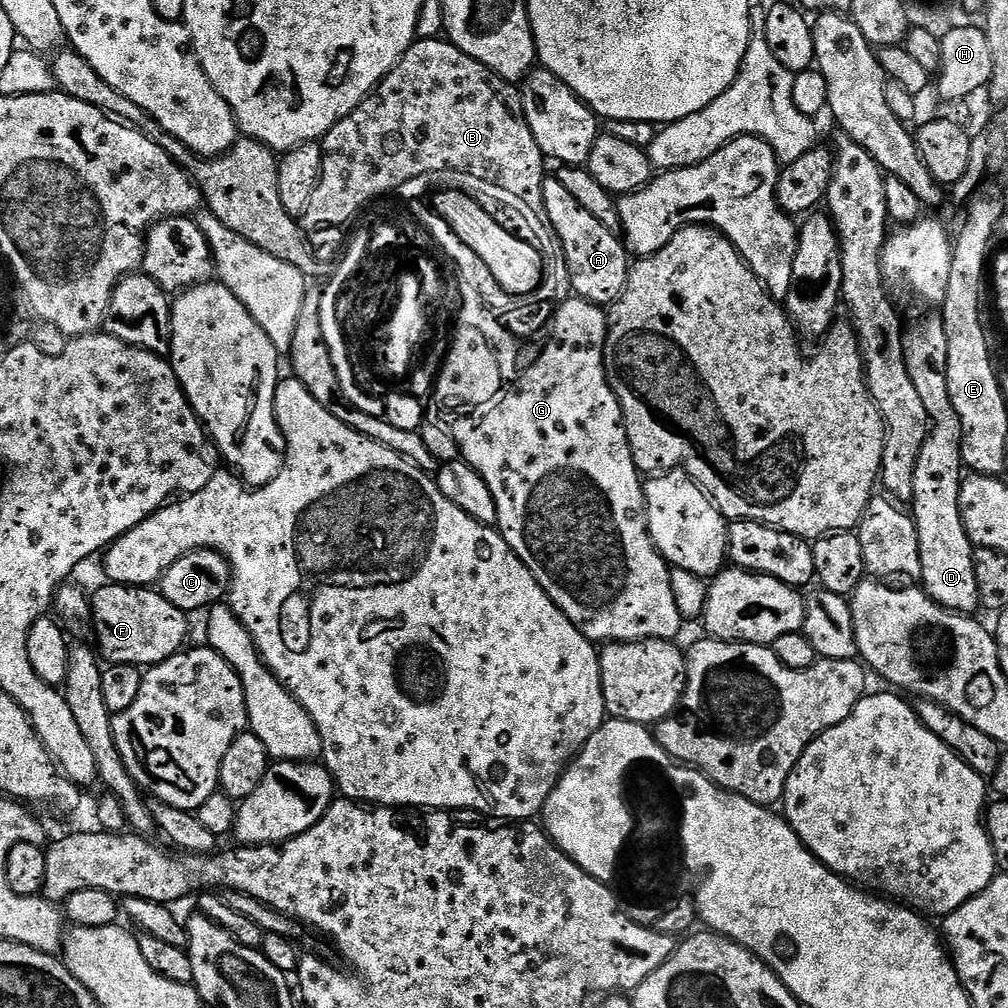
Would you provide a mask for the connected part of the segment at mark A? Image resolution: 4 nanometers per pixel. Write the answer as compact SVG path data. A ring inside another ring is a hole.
M555 178L545 179L542 202L546 210L547 227L556 235L565 254L573 293L591 304L611 306L622 294L628 281L630 253L620 236L610 234L598 218L593 218Z

